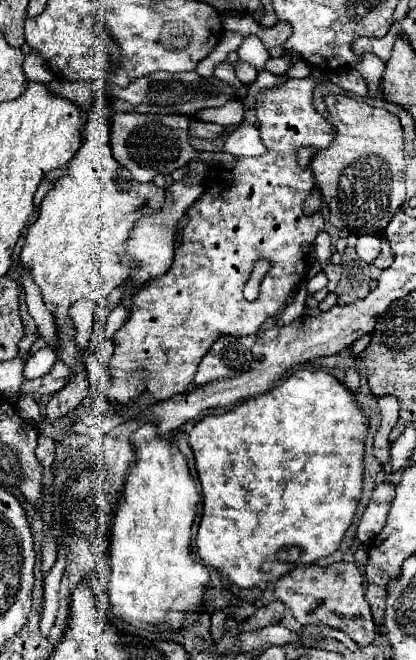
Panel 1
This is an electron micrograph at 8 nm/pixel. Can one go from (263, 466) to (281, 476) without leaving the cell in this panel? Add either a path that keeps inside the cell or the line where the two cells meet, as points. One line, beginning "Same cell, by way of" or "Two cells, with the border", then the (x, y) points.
Same cell, by way of (272, 467)

